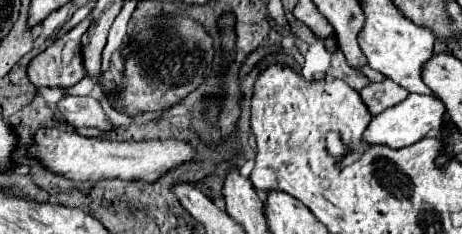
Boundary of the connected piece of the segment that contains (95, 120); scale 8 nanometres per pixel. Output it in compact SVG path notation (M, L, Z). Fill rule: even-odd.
M63 96L57 102L57 110L61 112L63 120L67 120L75 128L83 126L95 126L99 130L113 128L103 106L93 96Z

